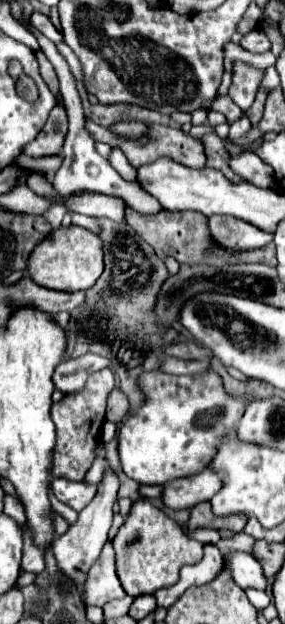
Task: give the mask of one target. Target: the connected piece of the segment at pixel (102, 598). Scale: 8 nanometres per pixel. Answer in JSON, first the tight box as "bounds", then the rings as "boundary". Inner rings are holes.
{"bounds":[86,540,126,606],"boundary":[[[108,540],[102,548],[100,558],[90,568],[90,578],[86,582],[86,592],[90,592],[90,606],[104,606],[114,598],[124,598],[126,592],[118,580],[114,564],[114,548]]]}

